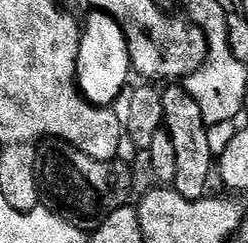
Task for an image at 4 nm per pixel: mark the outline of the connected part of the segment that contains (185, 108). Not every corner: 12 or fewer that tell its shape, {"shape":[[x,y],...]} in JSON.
{"shape":[[184,85],[161,92],[173,142],[173,189],[206,197],[215,150],[199,104]]}

